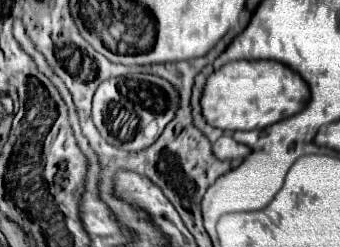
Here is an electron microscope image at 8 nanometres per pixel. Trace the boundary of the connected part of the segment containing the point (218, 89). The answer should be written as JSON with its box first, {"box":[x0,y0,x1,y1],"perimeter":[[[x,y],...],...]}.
{"box":[202,60,310,130],"perimeter":[[[240,60],[228,62],[216,70],[204,88],[202,112],[208,124],[222,130],[256,130],[272,126],[304,110],[310,102],[310,88],[302,76],[274,60]]]}

